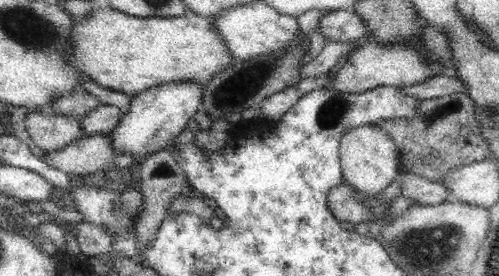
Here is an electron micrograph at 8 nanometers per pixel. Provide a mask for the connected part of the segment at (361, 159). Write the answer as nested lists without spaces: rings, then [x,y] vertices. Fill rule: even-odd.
[[[371,124],[355,127],[345,133],[340,141],[338,156],[344,182],[357,190],[362,197],[372,197],[385,191],[396,181],[400,171],[397,148],[391,136]]]

